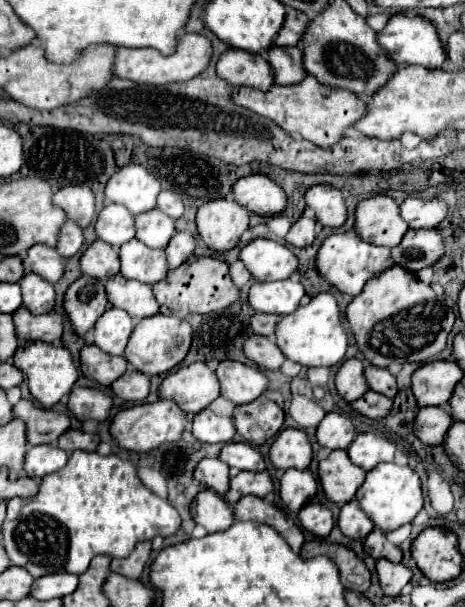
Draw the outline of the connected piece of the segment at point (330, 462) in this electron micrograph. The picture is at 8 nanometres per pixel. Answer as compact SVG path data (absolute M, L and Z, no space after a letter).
M336 449L320 461L318 475L326 497L340 505L352 501L366 479L366 471L354 465L344 449Z

